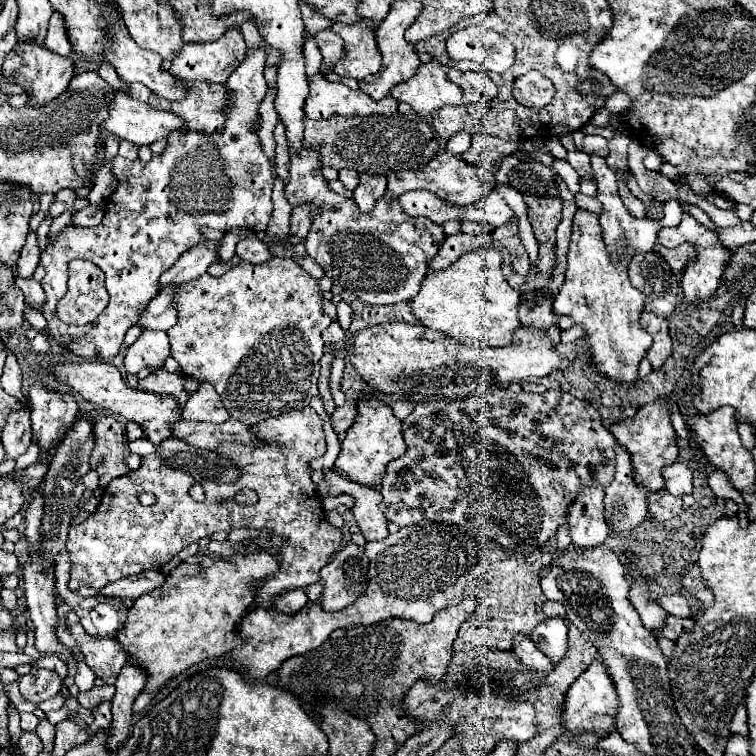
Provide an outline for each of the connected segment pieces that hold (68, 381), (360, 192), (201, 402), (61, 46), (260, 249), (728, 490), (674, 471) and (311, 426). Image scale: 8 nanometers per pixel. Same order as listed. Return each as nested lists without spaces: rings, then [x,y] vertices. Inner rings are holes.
[[[80,361],[80,363],[58,363],[56,367],[48,369],[60,383],[70,387],[74,393],[78,393],[82,399],[100,405],[102,409],[108,409],[112,413],[124,413],[126,419],[132,419],[142,425],[142,429],[150,435],[150,441],[158,445],[162,439],[168,439],[172,431],[168,431],[168,423],[180,421],[182,413],[176,407],[176,399],[168,399],[166,395],[146,395],[144,391],[130,389],[124,379],[120,377],[120,371],[110,363],[98,363],[98,361]]]
[[[360,173],[358,179],[360,179],[360,183],[354,189],[354,201],[360,207],[360,211],[372,211],[376,199],[380,195],[384,195],[384,191],[386,191],[386,177]]]
[[[202,383],[200,391],[190,395],[184,407],[184,421],[208,421],[208,423],[224,423],[230,415],[224,411],[220,397],[216,395],[210,383]]]
[[[52,15],[50,25],[48,25],[48,33],[46,33],[46,39],[44,39],[44,45],[54,55],[62,55],[62,57],[70,55],[72,45],[68,43],[68,37],[64,35],[64,21],[60,19],[60,15]]]
[[[246,237],[246,239],[238,241],[238,245],[236,245],[236,255],[238,255],[240,259],[248,261],[248,263],[254,263],[254,265],[272,259],[268,247],[266,247],[262,241],[258,241],[256,237]]]
[[[712,471],[710,477],[708,477],[708,485],[710,485],[710,489],[712,489],[718,497],[722,497],[722,499],[732,499],[742,511],[746,511],[746,503],[744,503],[744,499],[742,499],[742,495],[736,493],[734,487],[730,487],[730,483],[728,483],[728,479],[724,477],[722,471]]]
[[[676,461],[676,463],[662,469],[662,477],[666,481],[668,493],[672,493],[676,497],[692,493],[692,471],[688,465]]]
[[[308,405],[302,411],[280,415],[276,419],[266,419],[252,427],[260,439],[260,447],[250,447],[242,443],[226,443],[214,453],[228,459],[236,469],[236,481],[218,483],[212,479],[196,481],[190,473],[180,469],[168,469],[158,453],[142,457],[136,471],[110,481],[104,489],[102,501],[86,521],[70,527],[68,531],[68,551],[72,557],[72,571],[68,589],[76,591],[82,585],[102,589],[112,581],[138,575],[148,569],[160,569],[170,563],[184,547],[216,531],[234,529],[270,529],[272,535],[252,539],[260,549],[272,551],[278,557],[278,573],[264,579],[254,587],[258,599],[272,599],[288,589],[304,589],[316,583],[320,569],[330,563],[334,553],[342,549],[342,533],[332,527],[318,499],[316,487],[310,479],[310,461],[326,453],[324,421]],[[200,483],[206,499],[194,501],[190,497],[192,485]],[[242,489],[252,489],[258,495],[254,505],[238,505],[232,497]],[[140,493],[154,493],[158,497],[156,505],[142,507],[138,501]]]

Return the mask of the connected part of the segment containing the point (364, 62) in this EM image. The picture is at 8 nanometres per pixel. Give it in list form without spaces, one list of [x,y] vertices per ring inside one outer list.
[[[366,19],[352,25],[334,23],[328,29],[344,39],[346,49],[346,55],[332,67],[336,75],[360,81],[380,69],[380,53],[376,51],[374,27]]]

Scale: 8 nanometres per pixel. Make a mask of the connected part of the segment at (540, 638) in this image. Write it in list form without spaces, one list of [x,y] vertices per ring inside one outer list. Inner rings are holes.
[[[550,617],[534,627],[530,639],[536,643],[536,647],[542,653],[546,653],[550,657],[552,663],[558,663],[566,651],[566,635],[568,635],[566,619]]]

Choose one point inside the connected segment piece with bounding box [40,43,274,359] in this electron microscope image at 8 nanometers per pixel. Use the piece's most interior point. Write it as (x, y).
(223, 181)

